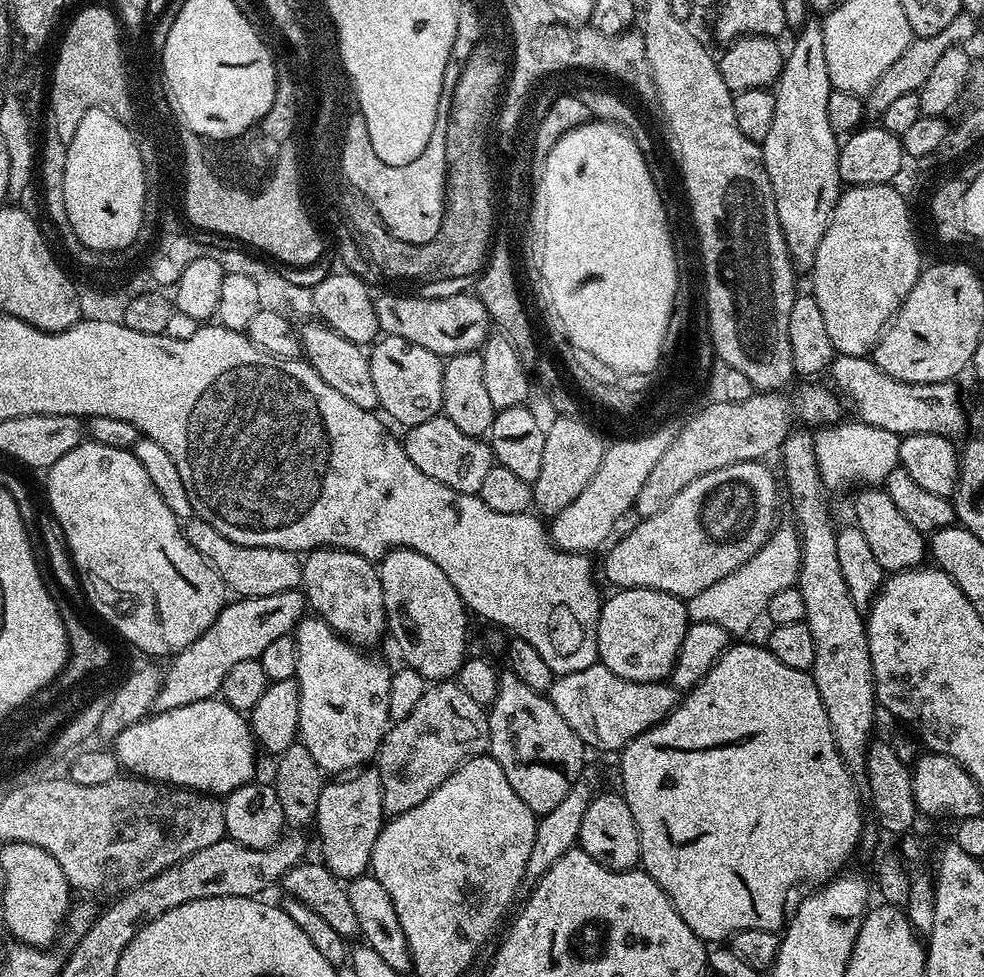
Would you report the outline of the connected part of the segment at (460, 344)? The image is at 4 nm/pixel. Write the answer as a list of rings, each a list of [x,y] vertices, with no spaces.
[[[456,292],[453,296],[377,295],[376,313],[381,333],[406,338],[406,342],[414,342],[441,358],[479,352],[488,341],[490,321],[479,295],[469,292]]]

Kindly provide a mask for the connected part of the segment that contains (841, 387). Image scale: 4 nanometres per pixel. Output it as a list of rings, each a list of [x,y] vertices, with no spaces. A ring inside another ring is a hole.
[[[837,355],[830,365],[831,383],[845,401],[852,403],[855,419],[862,424],[890,430],[901,438],[910,434],[938,434],[957,438],[968,428],[968,412],[951,380],[911,384],[890,378],[868,356]]]

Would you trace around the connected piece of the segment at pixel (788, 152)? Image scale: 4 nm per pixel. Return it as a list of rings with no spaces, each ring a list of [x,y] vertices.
[[[810,18],[798,29],[796,41],[792,49],[787,49],[784,58],[784,69],[774,85],[776,101],[774,102],[774,122],[770,125],[770,134],[766,134],[762,151],[766,174],[770,178],[770,186],[774,194],[774,206],[778,210],[778,222],[782,226],[782,234],[786,238],[786,250],[792,259],[792,267],[796,270],[811,269],[814,258],[818,254],[818,246],[822,242],[822,234],[826,234],[826,226],[832,217],[832,211],[842,191],[842,181],[838,170],[840,144],[838,134],[830,126],[830,118],[826,114],[826,101],[830,98],[833,86],[830,74],[826,70],[826,46],[824,45],[824,26],[819,19]]]

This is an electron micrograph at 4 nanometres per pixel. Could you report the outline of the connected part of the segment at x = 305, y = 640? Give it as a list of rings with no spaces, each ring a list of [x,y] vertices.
[[[319,618],[301,620],[294,629],[294,639],[294,679],[300,687],[299,743],[310,750],[321,772],[351,774],[365,767],[379,753],[380,743],[388,732],[393,669],[367,656],[367,651],[349,643]]]

